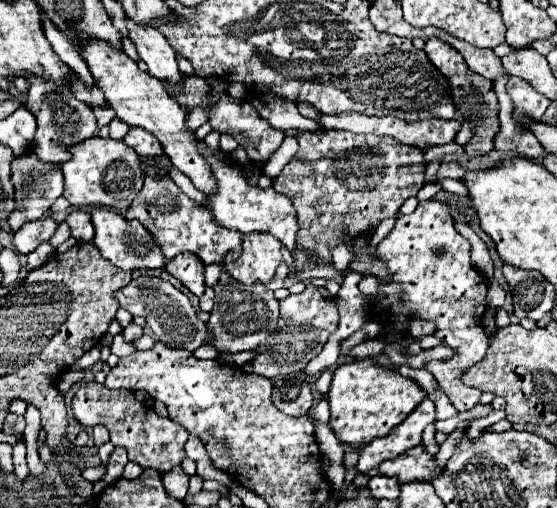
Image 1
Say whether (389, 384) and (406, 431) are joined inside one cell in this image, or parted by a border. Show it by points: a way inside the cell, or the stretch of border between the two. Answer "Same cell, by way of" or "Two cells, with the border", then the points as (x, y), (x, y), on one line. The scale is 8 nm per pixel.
Two cells, with the border (358, 447), (367, 446), (367, 444), (375, 441), (375, 439), (389, 435), (389, 432), (395, 426), (401, 424), (420, 404), (420, 401), (427, 397)

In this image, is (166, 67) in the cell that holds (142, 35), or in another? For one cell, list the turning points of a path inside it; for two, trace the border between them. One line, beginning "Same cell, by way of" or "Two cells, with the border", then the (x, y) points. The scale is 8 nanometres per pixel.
Same cell, by way of (155, 51)

